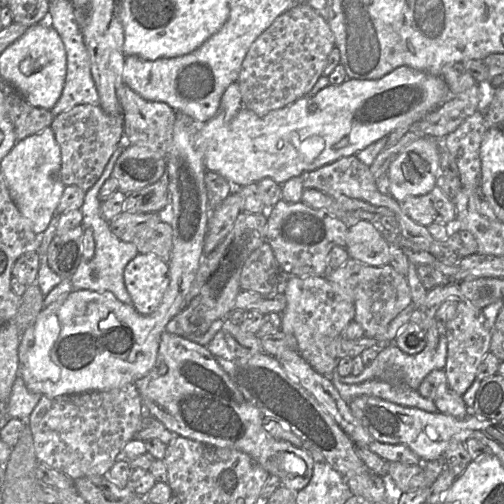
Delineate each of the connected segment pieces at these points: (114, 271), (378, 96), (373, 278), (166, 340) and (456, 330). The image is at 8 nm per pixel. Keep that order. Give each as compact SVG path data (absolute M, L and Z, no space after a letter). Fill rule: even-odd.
M123 138L119 142L115 151L113 152L101 177L85 193L84 203L81 208L82 226L84 229L90 228L93 232L95 240L95 254L91 260L81 261L77 270L75 271L74 275L70 280L72 283L73 290L111 292L122 303L131 305L132 300L124 282L124 269L127 266L127 264L138 255L139 251L132 242L124 242L111 232L109 222L107 222L101 215L101 202L99 200L99 191L103 184L111 177L114 163L121 154L122 149L126 146L126 140Z
M401 66L377 80L348 78L339 85L329 84L314 96L304 96L264 116L243 107L227 121L219 111L204 124L199 124L195 135L195 147L203 157L206 170L222 175L233 187L256 184L264 178L271 178L282 185L290 178L299 177L340 158L355 156L398 128L410 127L439 107L449 96L450 90L442 76ZM279 140L283 140L281 149L277 148Z
M348 259L346 263L337 269L329 269L325 277L330 282L338 285L348 292L354 301L355 317L354 321L358 322L363 330L364 336L376 338L383 335L390 322L406 307L412 303L411 291L406 276L398 273L391 265L373 267L355 259Z
M165 331L160 338L154 367L147 375L136 381L135 385L141 397L145 415L156 418L175 435L210 446L245 452L269 474L276 475L281 485L290 490L299 491L311 480L315 463L311 454L301 447L272 437L263 428L264 416L261 411L245 399L236 382L221 368L216 357L207 347Z
M457 301L455 316L443 324L443 334L448 343L445 373L449 389L463 396L477 378L477 372L490 351L492 331L486 327L482 309L469 301Z

